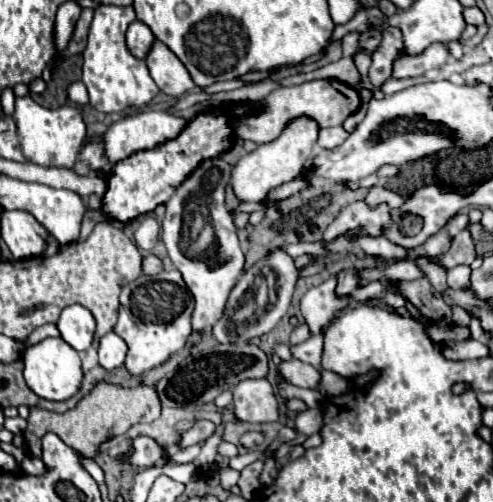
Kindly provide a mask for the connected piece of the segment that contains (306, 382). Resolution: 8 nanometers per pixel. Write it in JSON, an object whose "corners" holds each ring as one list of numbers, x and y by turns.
{"corners":[[282,360,278,366,276,366,276,374,288,382,288,384,294,384,298,388,316,388,318,386,318,380,320,380,320,374,318,370,314,370,310,364,306,362,300,362,300,360]]}

